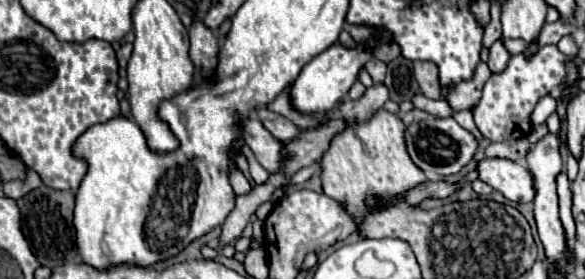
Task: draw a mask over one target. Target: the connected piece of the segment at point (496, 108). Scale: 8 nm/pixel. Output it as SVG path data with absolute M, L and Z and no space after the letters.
M545 45L533 55L533 59L525 59L525 55L513 55L509 59L507 69L501 75L491 75L483 87L481 101L473 107L473 117L477 129L489 141L507 141L527 137L533 129L531 113L537 101L559 87L565 79L565 55L557 49L557 45Z

